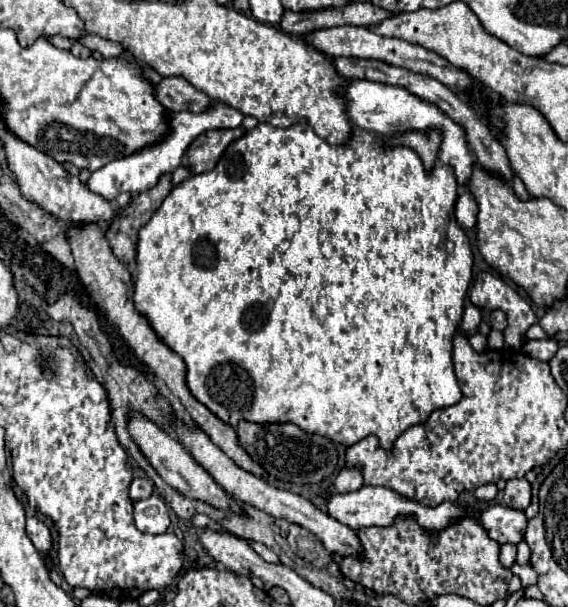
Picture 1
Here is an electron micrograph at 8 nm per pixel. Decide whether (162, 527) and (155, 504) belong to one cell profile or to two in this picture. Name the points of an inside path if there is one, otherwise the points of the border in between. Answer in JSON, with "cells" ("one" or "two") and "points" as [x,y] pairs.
{"cells":"one","points":[[163,514]]}

